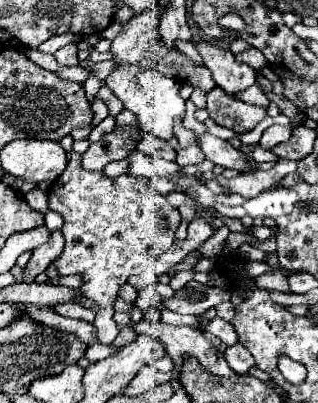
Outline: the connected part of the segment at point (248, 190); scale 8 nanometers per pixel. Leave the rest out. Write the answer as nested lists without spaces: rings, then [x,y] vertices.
[[[277,160],[275,166],[267,172],[261,170],[253,170],[253,174],[239,174],[237,178],[227,179],[223,175],[215,175],[212,171],[202,174],[205,180],[216,180],[225,188],[229,188],[231,192],[237,192],[241,196],[259,196],[261,192],[265,192],[267,188],[273,188],[281,178],[285,178],[289,172],[295,172],[297,164],[289,162],[289,160]]]

